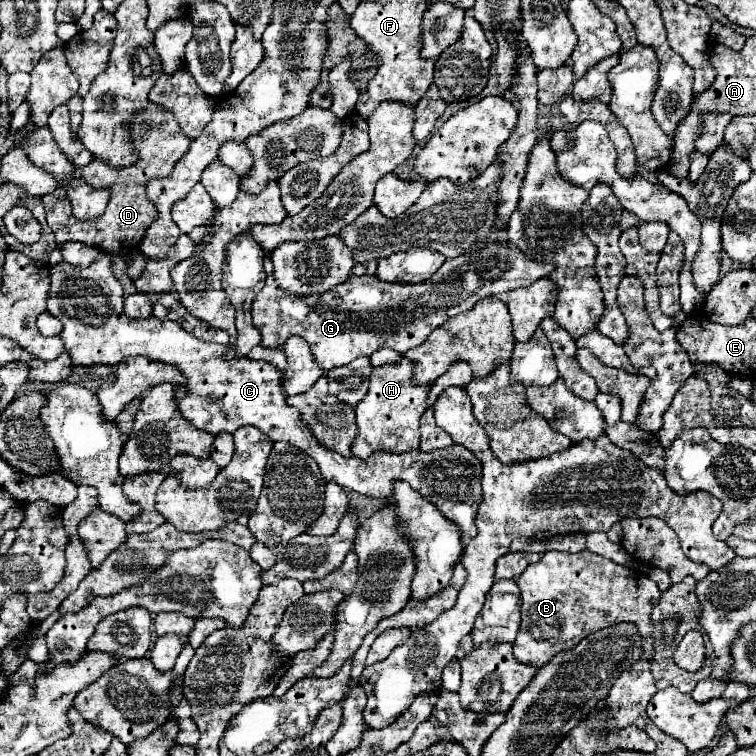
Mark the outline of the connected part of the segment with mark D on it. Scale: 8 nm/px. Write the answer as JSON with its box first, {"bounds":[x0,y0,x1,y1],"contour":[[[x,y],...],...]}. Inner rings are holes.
{"bounds":[42,102,190,256],"contour":[[[150,102],[146,110],[134,116],[134,122],[130,124],[130,132],[132,132],[132,144],[140,156],[136,164],[128,168],[110,168],[108,164],[94,160],[88,166],[78,168],[78,178],[82,178],[84,182],[90,182],[90,186],[94,188],[106,186],[110,190],[110,202],[102,218],[90,218],[90,220],[74,218],[70,200],[62,184],[56,188],[54,194],[42,196],[42,202],[46,208],[46,220],[52,232],[56,234],[58,244],[64,244],[68,240],[82,242],[86,246],[96,246],[106,254],[118,254],[118,256],[128,256],[140,248],[140,242],[148,226],[158,218],[158,208],[148,198],[146,184],[152,178],[164,178],[174,170],[176,162],[188,152],[190,138],[182,134],[182,130],[178,128],[178,122],[168,110],[164,110],[162,106],[150,104]]]}

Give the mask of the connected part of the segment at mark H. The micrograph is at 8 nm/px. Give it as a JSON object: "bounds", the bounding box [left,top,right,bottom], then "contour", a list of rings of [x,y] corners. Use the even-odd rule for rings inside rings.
{"bounds":[356,356,430,452],"contour":[[[404,356],[398,364],[384,364],[372,370],[370,376],[370,388],[362,402],[356,406],[356,418],[358,418],[358,440],[364,440],[366,446],[370,446],[372,432],[378,432],[378,446],[386,446],[386,452],[406,452],[406,450],[418,450],[420,444],[420,416],[426,410],[426,398],[430,392],[430,386],[414,386],[412,384],[414,366]],[[382,430],[396,430],[390,434],[382,434]]]}

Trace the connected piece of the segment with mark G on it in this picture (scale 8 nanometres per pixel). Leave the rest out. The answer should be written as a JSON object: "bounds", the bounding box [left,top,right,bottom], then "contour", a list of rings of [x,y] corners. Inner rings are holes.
{"bounds":[252,242,554,372],"contour":[[[502,242],[500,246],[482,246],[474,254],[462,254],[446,260],[434,276],[452,280],[436,284],[422,282],[408,286],[382,282],[376,276],[350,276],[342,286],[336,286],[326,294],[300,298],[278,288],[274,276],[268,276],[264,288],[252,302],[252,320],[254,328],[262,336],[264,348],[282,348],[286,338],[300,336],[310,344],[312,356],[318,358],[320,368],[328,372],[332,368],[346,366],[358,356],[370,356],[384,346],[398,354],[406,354],[410,348],[426,342],[432,330],[470,310],[480,298],[500,296],[510,290],[530,286],[536,280],[550,276],[554,270],[554,264],[526,258],[526,254],[516,246]]]}

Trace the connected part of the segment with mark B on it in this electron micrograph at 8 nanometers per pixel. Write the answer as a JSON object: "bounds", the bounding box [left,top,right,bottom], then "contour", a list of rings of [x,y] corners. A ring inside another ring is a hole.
{"bounds":[514,550,660,668],"contour":[[[590,550],[578,554],[546,552],[516,582],[522,590],[522,626],[514,642],[514,656],[524,664],[542,668],[556,654],[574,648],[588,634],[620,622],[638,626],[638,634],[644,638],[644,652],[650,652],[654,646],[650,612],[658,604],[660,590],[652,580],[626,566],[614,564]]]}

